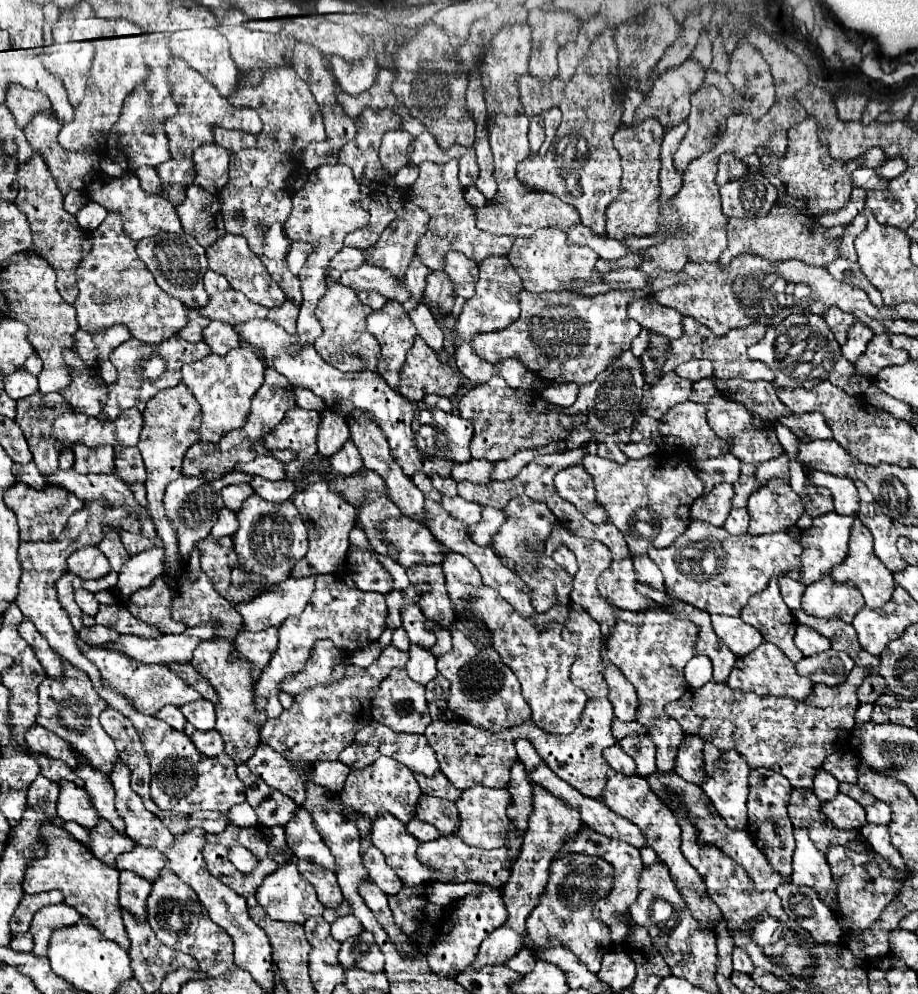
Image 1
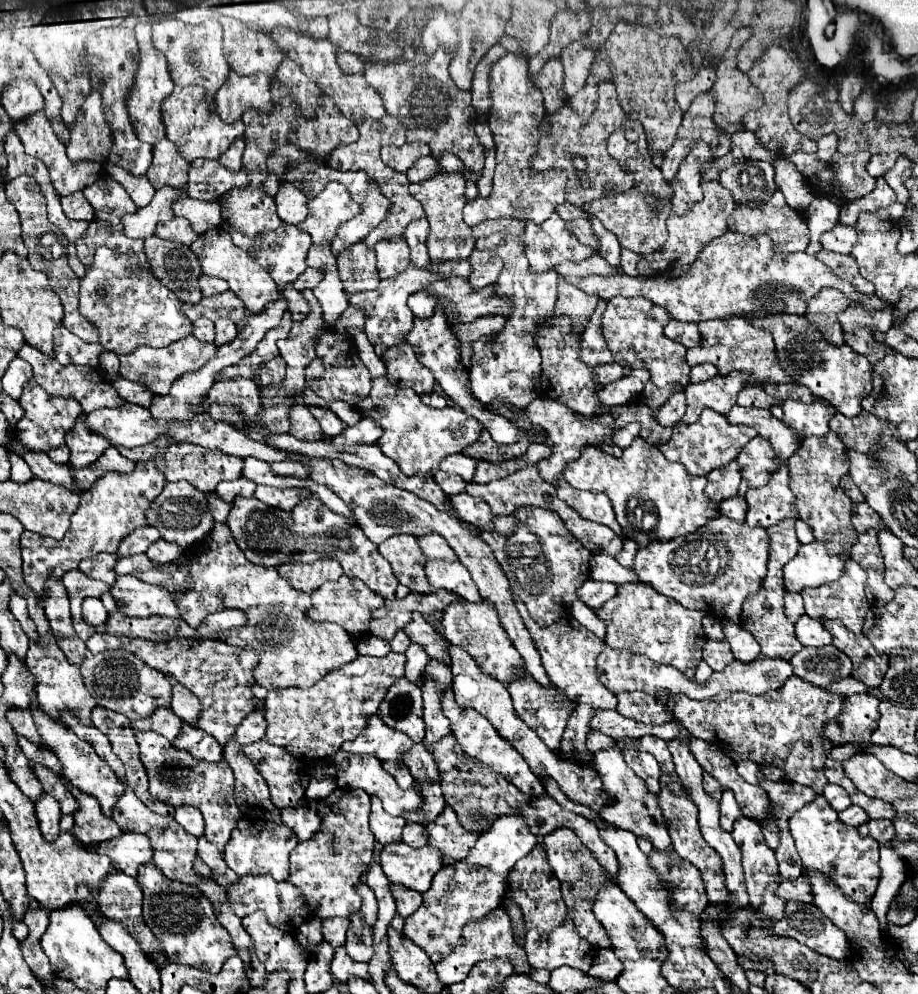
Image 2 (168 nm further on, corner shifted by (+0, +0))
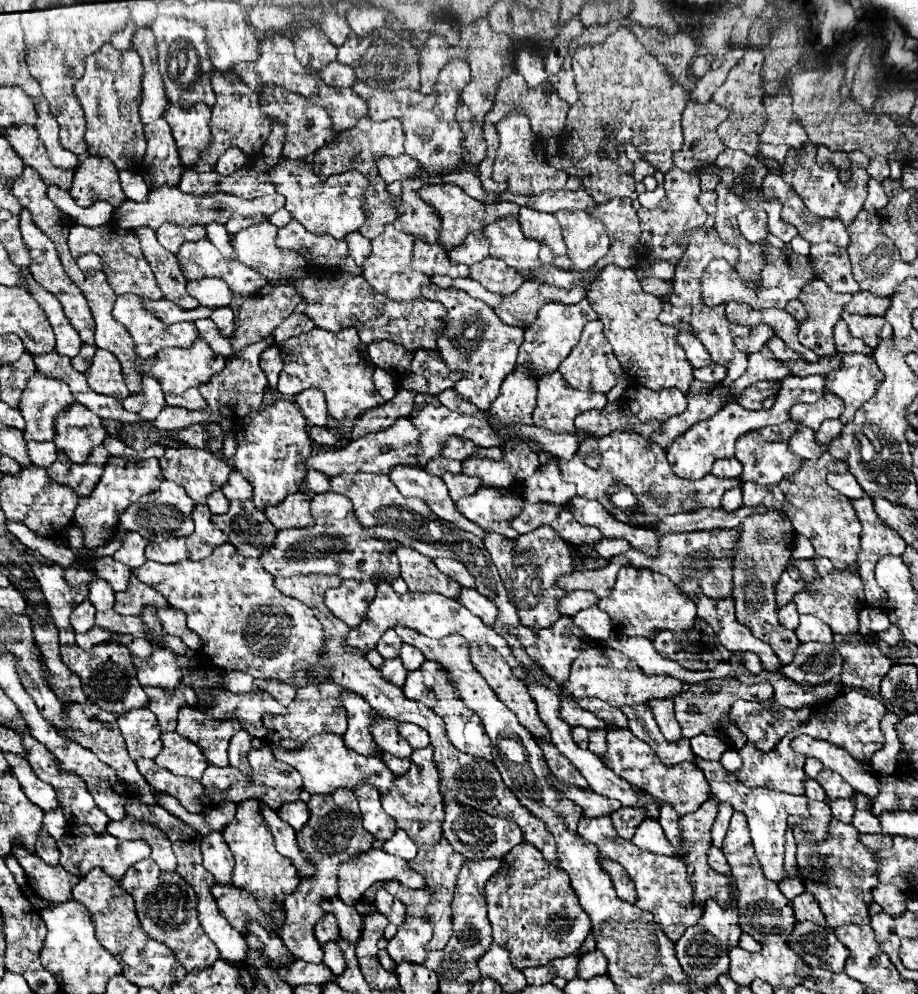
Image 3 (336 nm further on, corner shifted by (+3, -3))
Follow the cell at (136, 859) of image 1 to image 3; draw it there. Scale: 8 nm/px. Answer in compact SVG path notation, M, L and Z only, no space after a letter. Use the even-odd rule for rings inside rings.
M70 824L66 828L66 834L58 840L58 850L62 854L60 856L62 868L72 872L74 876L84 876L92 868L102 868L114 880L120 880L130 866L134 866L136 862L140 862L140 860L150 856L150 848L142 840L136 840L136 842L118 840L118 838L110 836L108 832L102 832L102 836L94 836L94 832L90 832L90 828L74 826L74 824Z

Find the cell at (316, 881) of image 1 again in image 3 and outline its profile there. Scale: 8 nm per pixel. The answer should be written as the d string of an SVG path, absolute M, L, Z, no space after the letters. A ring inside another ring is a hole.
M338 788L338 792L320 796L314 794L308 800L310 808L310 820L306 822L306 828L296 834L298 846L308 854L308 858L316 866L316 876L300 880L300 886L294 894L286 896L286 924L280 932L282 942L286 948L300 960L306 962L322 962L322 950L314 936L314 924L326 914L320 904L332 896L338 894L338 864L346 862L362 852L366 852L376 840L362 828L362 814L358 808L358 800L352 790Z

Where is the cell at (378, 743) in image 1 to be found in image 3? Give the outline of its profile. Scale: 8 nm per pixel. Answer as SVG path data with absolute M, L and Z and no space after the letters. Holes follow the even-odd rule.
M346 690L346 696L342 696L342 704L348 714L348 730L344 736L344 742L350 750L360 752L364 756L372 756L372 748L376 746L372 734L370 734L370 724L376 716L376 712L362 700L362 696L354 696L354 692Z

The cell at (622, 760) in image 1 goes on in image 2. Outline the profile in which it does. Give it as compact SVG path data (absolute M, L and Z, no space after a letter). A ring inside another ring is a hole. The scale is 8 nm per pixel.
M589 733L587 737L587 749L591 753L597 753L597 751L603 751L603 749L611 749L611 747L617 747L617 743L611 739L611 737L605 737L603 733Z

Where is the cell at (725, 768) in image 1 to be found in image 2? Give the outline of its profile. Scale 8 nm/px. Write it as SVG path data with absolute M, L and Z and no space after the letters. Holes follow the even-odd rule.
M723 789L719 803L721 803L721 827L725 831L731 831L737 817L741 817L741 809L739 809L737 801L733 801L733 793L729 793L729 789Z

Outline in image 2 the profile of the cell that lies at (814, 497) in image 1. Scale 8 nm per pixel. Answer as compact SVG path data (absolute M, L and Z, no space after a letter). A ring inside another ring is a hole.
M829 431L825 437L807 437L797 453L789 457L791 491L795 493L795 507L799 519L803 519L811 529L815 539L831 541L831 553L849 551L855 543L855 529L851 525L853 503L839 487L839 479L849 471L849 461L845 457L845 445L837 433Z

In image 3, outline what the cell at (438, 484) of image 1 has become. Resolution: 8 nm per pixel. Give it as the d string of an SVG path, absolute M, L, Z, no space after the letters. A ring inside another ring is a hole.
M446 472L442 476L442 480L446 482L454 502L458 502L462 496L474 494L482 486L482 480L478 480L478 476L466 476L466 474L450 474L450 472Z

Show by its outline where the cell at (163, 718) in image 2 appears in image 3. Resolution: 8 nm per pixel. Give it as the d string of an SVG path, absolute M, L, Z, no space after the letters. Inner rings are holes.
M136 708L134 712L126 712L126 716L118 716L118 728L134 762L140 758L154 758L160 752L162 740L158 720L148 708Z

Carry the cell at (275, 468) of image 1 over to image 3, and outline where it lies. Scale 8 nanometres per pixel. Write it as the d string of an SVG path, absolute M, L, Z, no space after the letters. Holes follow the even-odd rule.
M398 418L390 428L382 430L382 432L374 432L370 436L362 436L358 440L348 442L344 448L334 448L334 450L326 450L326 452L318 452L314 456L310 456L306 460L306 468L310 470L320 470L326 476L340 476L340 474L348 474L348 472L374 472L374 474L390 474L390 468L402 464L402 466L414 466L414 448L418 446L418 430L414 428L414 424L410 424L410 418Z

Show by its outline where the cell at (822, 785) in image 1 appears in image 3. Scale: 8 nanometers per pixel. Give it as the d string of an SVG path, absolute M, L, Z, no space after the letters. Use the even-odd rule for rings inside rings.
M842 798L842 800L834 800L830 802L830 808L832 808L832 816L836 820L840 820L842 824L850 824L852 822L852 814L854 814L854 804L848 800L848 798Z

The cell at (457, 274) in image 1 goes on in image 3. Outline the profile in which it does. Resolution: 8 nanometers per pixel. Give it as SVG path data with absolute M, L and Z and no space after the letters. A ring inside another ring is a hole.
M492 256L472 264L470 278L480 282L486 290L502 294L502 296L514 294L520 288L520 284L526 280L518 270L510 268L504 260L498 260Z

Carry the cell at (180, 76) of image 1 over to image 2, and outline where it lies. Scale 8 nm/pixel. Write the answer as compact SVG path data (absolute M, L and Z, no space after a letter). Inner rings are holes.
M175 85L173 93L163 101L163 123L165 123L165 131L169 141L173 141L173 145L177 145L179 153L187 159L187 161L195 161L199 157L205 159L217 159L237 137L245 135L245 125L243 121L235 121L233 125L221 121L221 117L217 117L217 111L213 109L211 97L205 93L205 89L197 87L197 85L189 85L189 87L179 87Z

